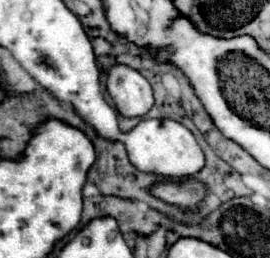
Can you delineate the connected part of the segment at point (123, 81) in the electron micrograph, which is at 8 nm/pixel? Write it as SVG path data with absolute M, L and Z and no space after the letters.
M115 65L109 71L107 91L123 117L143 117L153 107L153 89L135 69Z

